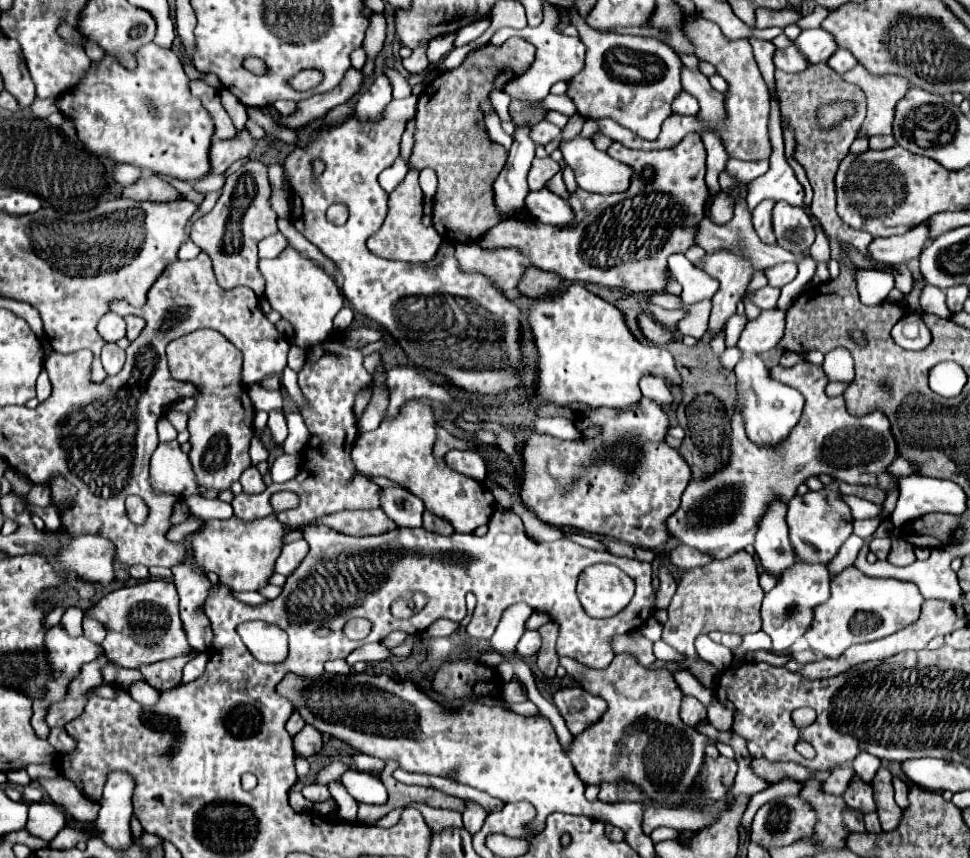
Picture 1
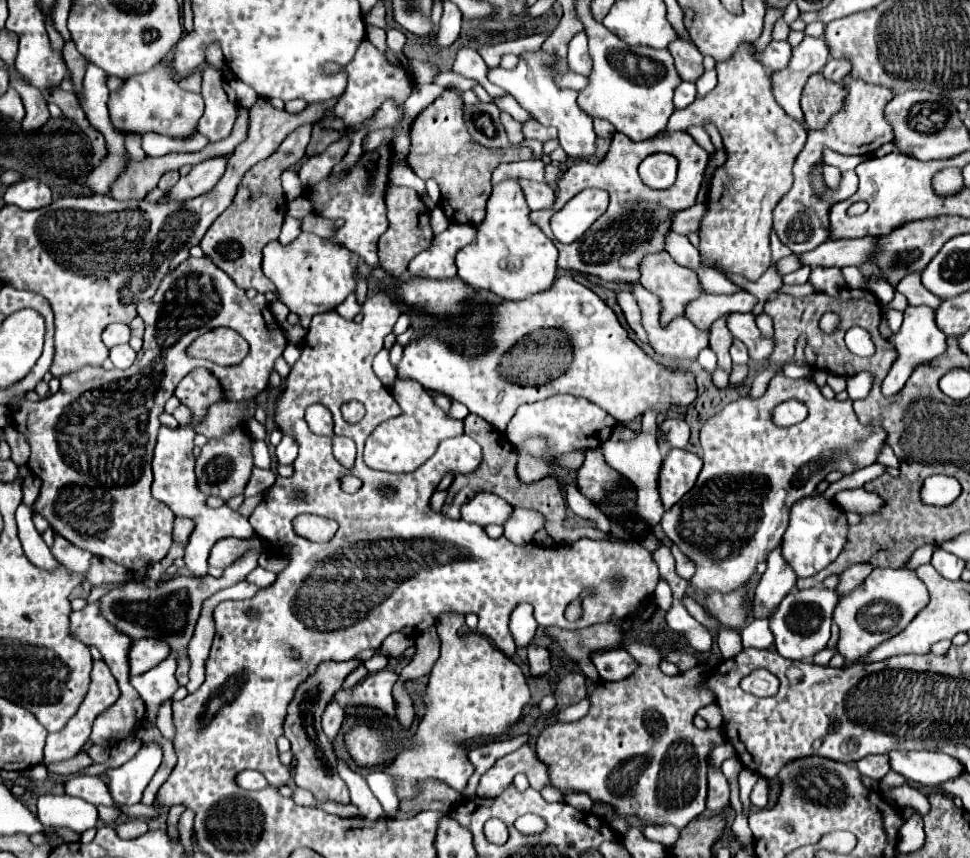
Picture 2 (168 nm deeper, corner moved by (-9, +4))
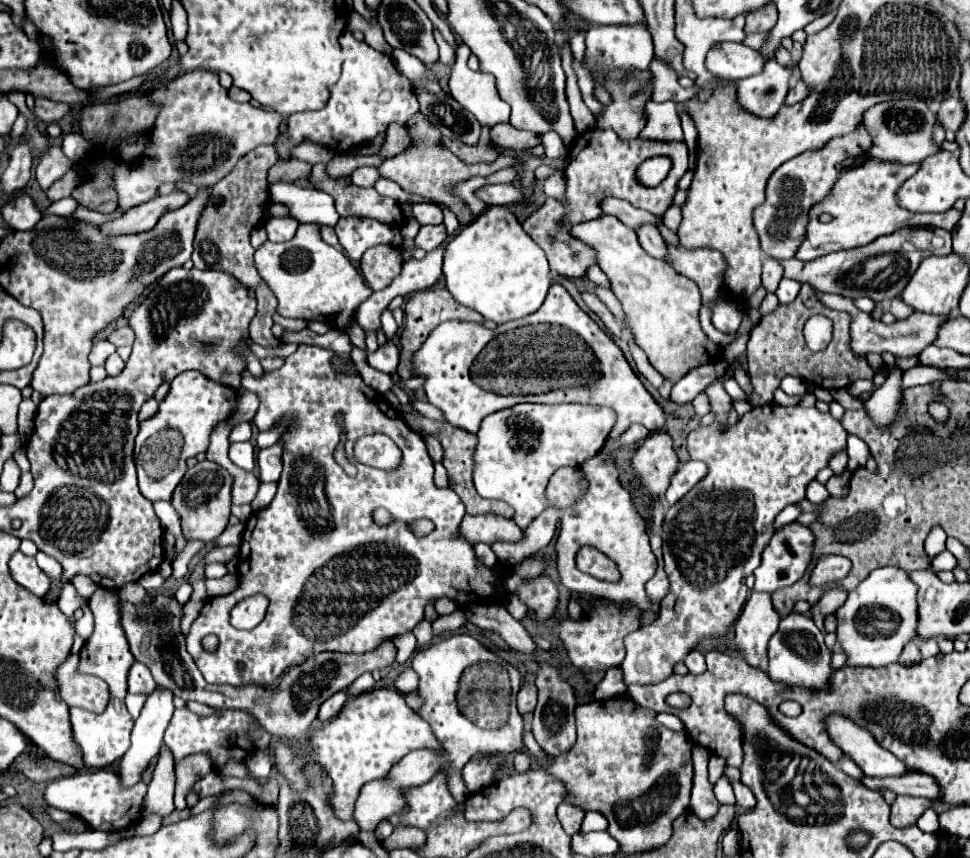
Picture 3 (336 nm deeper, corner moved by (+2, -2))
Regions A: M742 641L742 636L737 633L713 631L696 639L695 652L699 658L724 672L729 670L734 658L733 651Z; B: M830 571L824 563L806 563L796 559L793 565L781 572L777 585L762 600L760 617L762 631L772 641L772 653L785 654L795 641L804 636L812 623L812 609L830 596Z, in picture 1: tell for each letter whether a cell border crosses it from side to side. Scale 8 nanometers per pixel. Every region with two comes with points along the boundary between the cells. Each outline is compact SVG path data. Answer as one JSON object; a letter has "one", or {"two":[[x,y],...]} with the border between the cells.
{"A":{"two":[[708,634],[712,640],[722,643],[732,651]]},"B":"one"}

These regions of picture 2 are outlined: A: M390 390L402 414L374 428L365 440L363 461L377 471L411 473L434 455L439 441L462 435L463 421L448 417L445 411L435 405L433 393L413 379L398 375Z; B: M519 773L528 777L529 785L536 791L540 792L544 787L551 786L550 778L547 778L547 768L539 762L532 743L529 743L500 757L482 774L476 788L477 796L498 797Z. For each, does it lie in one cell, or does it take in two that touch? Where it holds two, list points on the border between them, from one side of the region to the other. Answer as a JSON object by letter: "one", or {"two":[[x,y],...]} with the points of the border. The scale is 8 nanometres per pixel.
{"A":"one","B":"one"}

